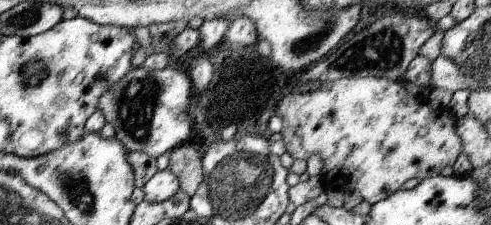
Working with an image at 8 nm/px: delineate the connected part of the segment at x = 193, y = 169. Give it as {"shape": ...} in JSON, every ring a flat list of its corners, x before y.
{"shape":[[189,144,175,146,171,150,167,168,179,178,181,190,191,198,203,180,203,162,199,160,197,150]]}

